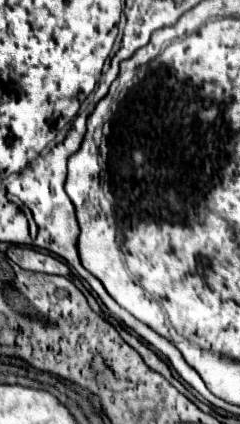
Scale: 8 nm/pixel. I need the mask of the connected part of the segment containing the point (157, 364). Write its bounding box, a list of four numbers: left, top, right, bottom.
[120,329,176,383]

